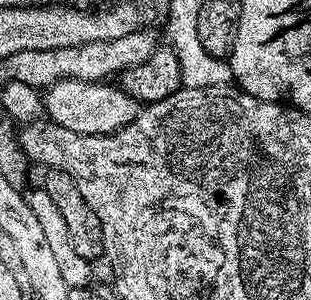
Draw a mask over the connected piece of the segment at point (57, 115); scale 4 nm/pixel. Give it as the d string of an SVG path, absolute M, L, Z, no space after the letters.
M75 78L52 83L44 94L45 117L55 126L68 128L68 132L115 134L138 115L140 104L117 85L106 85L110 84L81 82Z

